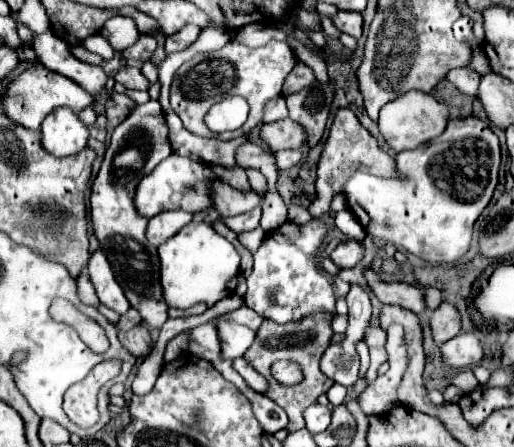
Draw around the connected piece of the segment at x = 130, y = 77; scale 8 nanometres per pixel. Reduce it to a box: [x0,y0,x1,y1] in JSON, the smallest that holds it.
[115,66,149,90]

